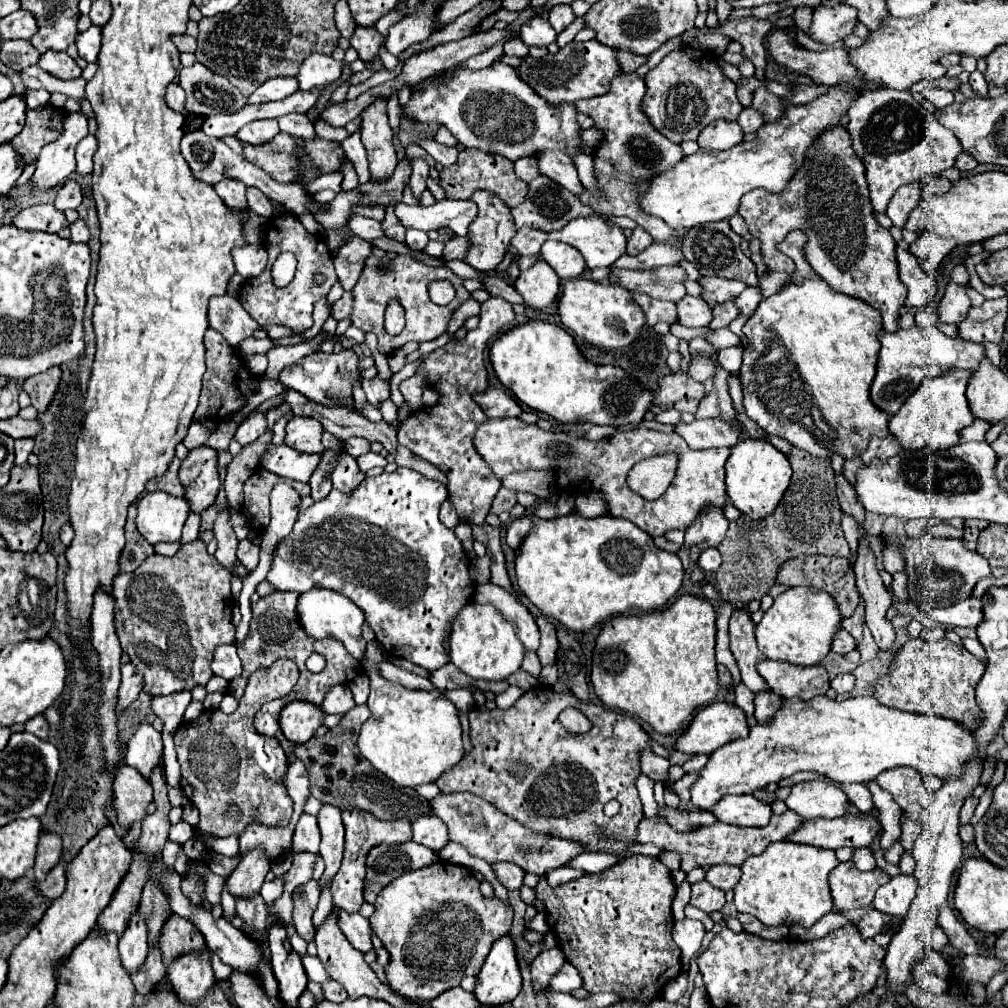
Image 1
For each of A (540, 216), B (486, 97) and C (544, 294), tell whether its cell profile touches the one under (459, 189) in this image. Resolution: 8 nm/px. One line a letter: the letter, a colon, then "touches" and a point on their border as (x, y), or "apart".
A: touches (523, 198)
B: touches (490, 152)
C: apart

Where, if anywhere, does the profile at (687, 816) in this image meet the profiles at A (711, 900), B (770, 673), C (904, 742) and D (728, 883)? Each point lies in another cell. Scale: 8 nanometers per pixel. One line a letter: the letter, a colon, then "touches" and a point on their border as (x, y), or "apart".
A: apart
B: apart
C: touches (699, 809)
D: apart

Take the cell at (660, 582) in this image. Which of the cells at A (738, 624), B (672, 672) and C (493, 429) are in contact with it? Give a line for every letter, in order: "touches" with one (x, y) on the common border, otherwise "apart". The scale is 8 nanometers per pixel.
A: apart
B: touches (642, 611)
C: touches (633, 523)

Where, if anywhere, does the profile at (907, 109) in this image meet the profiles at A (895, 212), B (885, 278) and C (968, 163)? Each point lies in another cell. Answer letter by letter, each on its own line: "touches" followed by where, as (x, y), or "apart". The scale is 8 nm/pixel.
A: touches (896, 191)
B: touches (864, 170)
C: touches (955, 158)

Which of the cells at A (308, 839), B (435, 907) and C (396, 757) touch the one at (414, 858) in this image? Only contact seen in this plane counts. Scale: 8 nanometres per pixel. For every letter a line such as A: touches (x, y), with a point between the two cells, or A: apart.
A: apart
B: touches (401, 874)
C: apart

